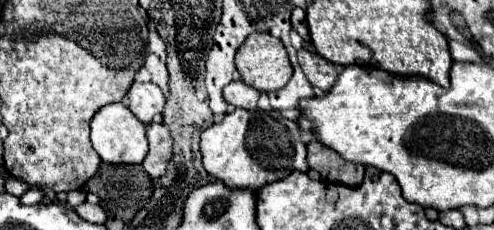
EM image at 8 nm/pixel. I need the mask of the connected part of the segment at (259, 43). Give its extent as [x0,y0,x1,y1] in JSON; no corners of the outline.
[235,32,293,92]

